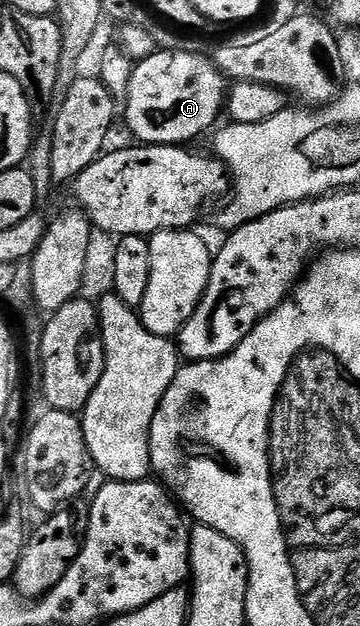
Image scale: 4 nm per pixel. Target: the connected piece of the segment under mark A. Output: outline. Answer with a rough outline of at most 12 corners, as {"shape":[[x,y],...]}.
{"shape":[[208,56],[134,64],[123,117],[140,144],[185,147],[222,116]]}

